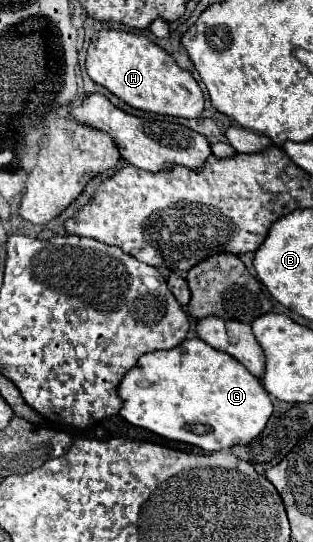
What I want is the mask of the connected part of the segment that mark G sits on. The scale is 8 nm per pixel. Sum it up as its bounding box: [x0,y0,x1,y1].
[117,338,273,452]

